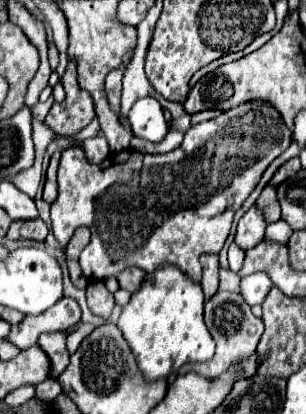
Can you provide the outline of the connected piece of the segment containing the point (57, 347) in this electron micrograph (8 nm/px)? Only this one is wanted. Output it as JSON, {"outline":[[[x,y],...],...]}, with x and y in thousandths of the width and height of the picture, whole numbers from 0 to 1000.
{"outline":[[[167,802],[141,807],[127,816],[127,836],[147,845],[147,855],[167,865],[167,894],[173,913],[206,899],[206,889],[225,879],[225,850],[219,850],[219,807],[206,802]]]}

